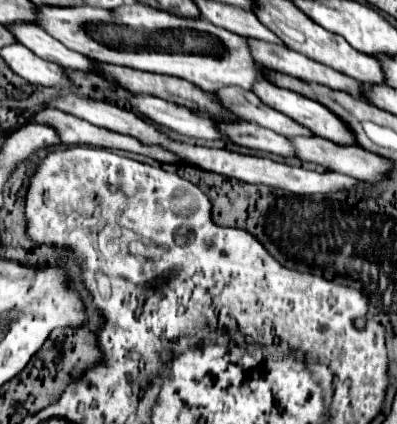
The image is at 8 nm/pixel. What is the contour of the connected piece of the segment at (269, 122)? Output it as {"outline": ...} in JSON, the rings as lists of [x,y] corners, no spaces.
{"outline":[[[234,85],[232,87],[222,87],[222,89],[214,91],[212,95],[234,117],[254,121],[254,123],[258,123],[266,129],[276,131],[278,135],[284,135],[284,137],[296,137],[296,135],[310,137],[310,135],[314,135],[306,127],[294,123],[290,117],[282,115],[280,111],[274,111],[274,109],[266,107],[256,95],[252,95],[252,91],[246,91],[242,87],[234,87]]]}

